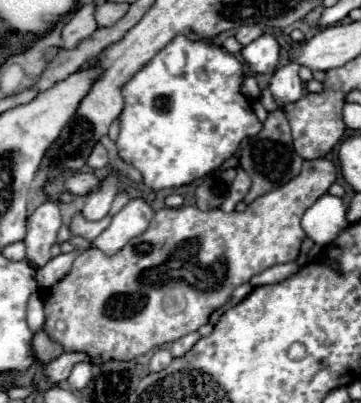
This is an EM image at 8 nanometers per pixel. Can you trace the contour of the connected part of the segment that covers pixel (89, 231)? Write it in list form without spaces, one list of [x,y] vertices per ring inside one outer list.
[[[76,214],[76,216],[72,218],[72,222],[70,222],[70,232],[72,232],[74,236],[84,236],[84,238],[88,238],[88,240],[94,240],[102,230],[108,228],[110,220],[112,220],[112,218],[106,216],[106,218],[102,218],[102,220],[92,222],[92,220],[86,220],[82,214]]]

